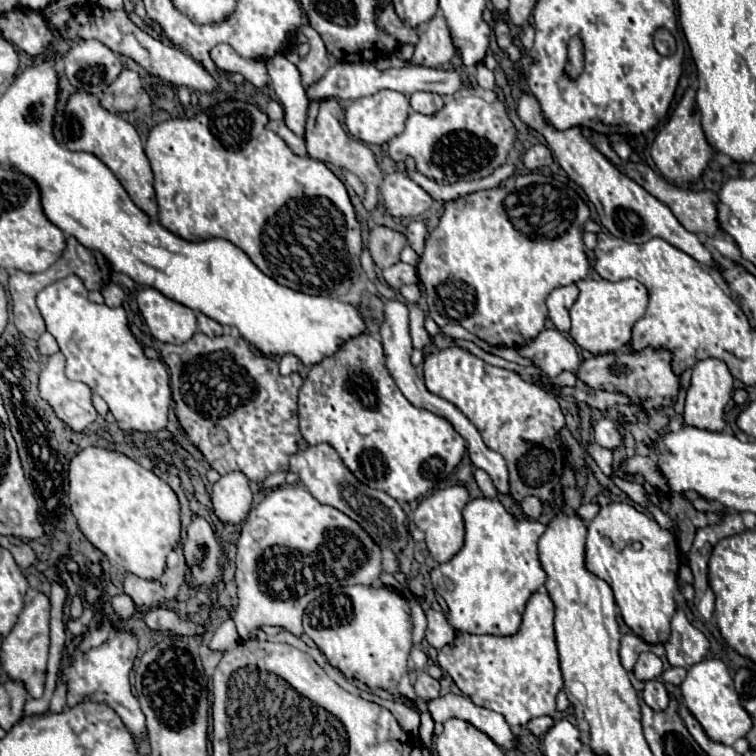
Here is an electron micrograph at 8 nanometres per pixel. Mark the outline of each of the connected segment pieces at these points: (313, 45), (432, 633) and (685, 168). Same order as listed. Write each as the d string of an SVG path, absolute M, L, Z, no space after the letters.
M306 21L296 31L302 33L302 35L306 35L308 45L310 45L310 53L306 57L302 57L300 63L298 63L304 87L308 87L308 85L312 85L312 81L318 81L326 73L326 69L330 69L338 61L326 51L324 41L320 39L320 35Z
M426 611L426 617L428 617L428 629L426 629L426 641L434 647L434 649L442 649L444 645L452 643L456 633L454 629L450 627L448 619L444 617L444 613L438 613L438 611Z
M688 89L684 93L684 97L680 99L680 103L676 105L674 113L670 115L668 123L660 129L660 133L656 135L654 143L652 143L652 159L656 163L656 167L660 169L660 173L676 183L676 185L682 185L682 183L690 183L690 181L696 181L702 171L708 167L708 161L714 153L714 149L710 147L710 143L706 141L704 137L704 131L700 127L700 109L696 105L696 99L694 99L696 91L694 89Z

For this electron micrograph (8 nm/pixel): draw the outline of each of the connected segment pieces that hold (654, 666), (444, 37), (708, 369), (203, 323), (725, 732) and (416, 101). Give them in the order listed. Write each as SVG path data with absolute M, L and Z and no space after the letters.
M642 653L636 667L634 667L634 673L640 681L656 679L662 675L662 671L664 671L664 663L654 653Z
M436 13L420 31L420 41L414 49L414 55L410 63L398 59L396 55L376 59L376 63L384 63L388 67L400 67L400 65L428 65L428 67L446 67L450 59L454 57L456 49L452 43L450 29L446 25L446 19L442 13Z
M704 359L694 365L692 373L692 387L686 393L684 405L684 425L692 425L706 431L722 431L724 429L724 407L730 401L734 391L734 377L730 375L728 367L720 359Z
M198 311L196 317L198 317L198 327L200 327L200 331L206 333L208 337L216 337L216 335L222 335L222 333L224 333L224 327L222 327L218 321L206 317L204 313Z
M704 659L688 669L686 679L680 685L684 701L688 711L700 721L704 727L706 735L712 741L724 743L724 745L734 745L736 739L746 737L746 733L752 729L752 717L750 713L742 707L740 697L734 689L734 681L726 669L726 665L720 659Z
M412 93L410 105L418 113L434 113L436 109L440 109L440 105L444 105L444 101L436 93Z

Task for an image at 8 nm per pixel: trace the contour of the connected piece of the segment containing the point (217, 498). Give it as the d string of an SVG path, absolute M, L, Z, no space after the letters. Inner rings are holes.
M240 471L222 475L212 485L210 497L216 517L228 525L242 525L252 507L250 481Z

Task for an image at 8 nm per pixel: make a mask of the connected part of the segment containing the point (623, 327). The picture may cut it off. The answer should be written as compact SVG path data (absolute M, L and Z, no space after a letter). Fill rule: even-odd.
M580 279L578 283L580 295L570 309L572 317L572 339L592 355L610 353L630 343L634 323L644 315L648 305L648 289L636 279L622 281L606 281L606 279Z

